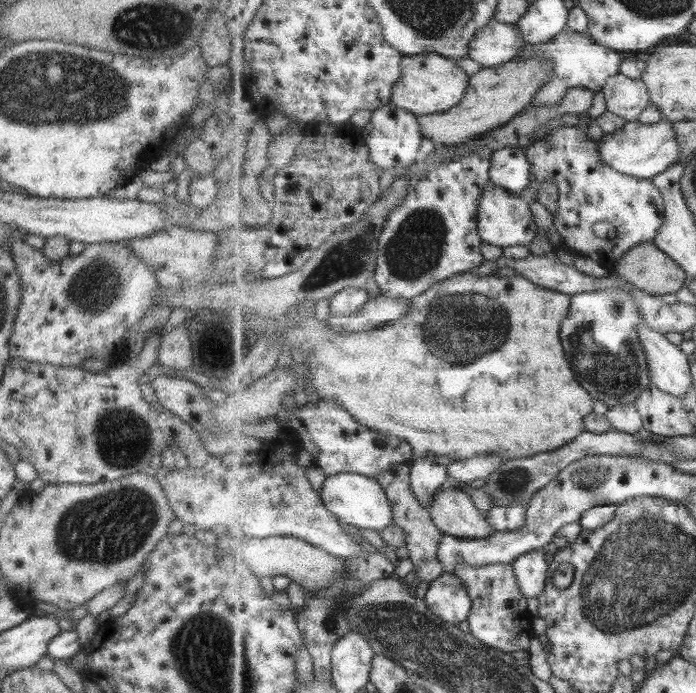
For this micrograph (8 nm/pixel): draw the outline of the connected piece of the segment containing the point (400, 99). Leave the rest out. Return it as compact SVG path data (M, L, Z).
M437 53L415 57L404 55L402 75L393 87L390 103L417 116L445 112L463 100L469 83L470 76L455 64L455 60L445 58L444 55Z

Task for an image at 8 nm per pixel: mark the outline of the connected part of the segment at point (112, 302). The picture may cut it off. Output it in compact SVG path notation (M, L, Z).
M13 241L8 244L10 257L13 259L16 270L21 281L21 296L19 306L17 307L16 317L12 326L10 337L8 338L9 356L12 358L21 358L28 362L37 362L52 366L64 367L82 367L83 361L92 358L106 363L107 366L119 365L120 362L126 362L127 357L131 357L127 348L124 334L129 329L136 329L138 320L153 307L158 307L158 282L148 266L141 262L132 250L124 242L97 242L86 244L85 248L79 254L65 256L59 262L49 262L40 249L34 249L27 246L23 241Z

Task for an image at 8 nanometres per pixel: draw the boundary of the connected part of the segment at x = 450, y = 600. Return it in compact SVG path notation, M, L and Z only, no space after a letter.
M445 573L430 583L424 601L429 610L449 624L461 624L471 614L471 597L456 574Z

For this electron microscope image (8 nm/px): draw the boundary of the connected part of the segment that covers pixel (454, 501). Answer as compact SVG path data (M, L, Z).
M447 485L433 497L431 507L434 523L443 533L466 539L491 538L496 533L465 490Z

